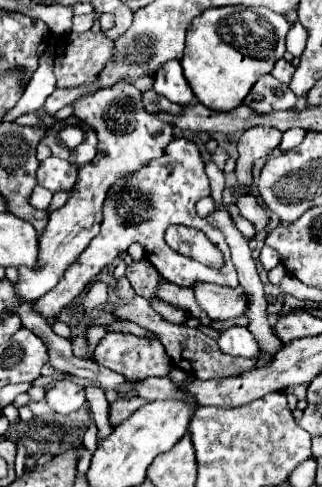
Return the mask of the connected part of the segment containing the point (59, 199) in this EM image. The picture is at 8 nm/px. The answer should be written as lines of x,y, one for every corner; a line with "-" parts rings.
73,188
68,191
60,191
53,194
53,198
51,200
49,207
47,208
47,212
50,214
52,211
62,207
68,200
72,191

